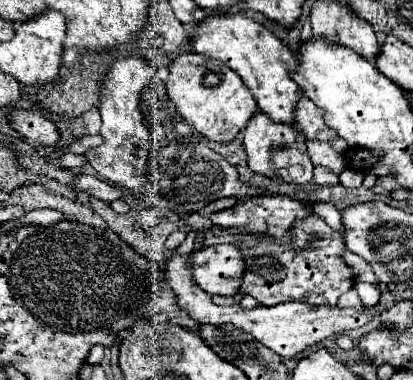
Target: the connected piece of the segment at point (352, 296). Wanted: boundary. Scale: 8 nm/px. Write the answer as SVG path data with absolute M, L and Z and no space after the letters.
M351 288L349 292L345 292L345 294L339 298L339 306L341 306L341 308L347 308L347 306L351 306L351 308L361 308L363 302L361 302L357 290Z

